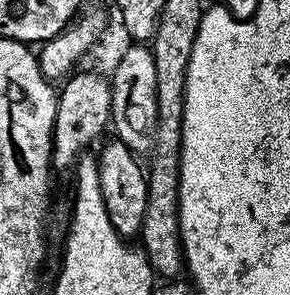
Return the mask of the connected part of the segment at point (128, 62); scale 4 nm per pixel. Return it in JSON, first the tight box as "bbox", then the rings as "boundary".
{"bbox":[109,42,157,153],"boundary":[[[134,42],[132,46],[125,48],[119,65],[115,67],[115,71],[111,76],[109,84],[111,89],[111,120],[112,130],[117,130],[116,138],[123,144],[127,145],[127,149],[131,149],[135,153],[152,152],[153,142],[157,136],[157,90],[155,89],[155,57],[152,50],[144,42]]]}

